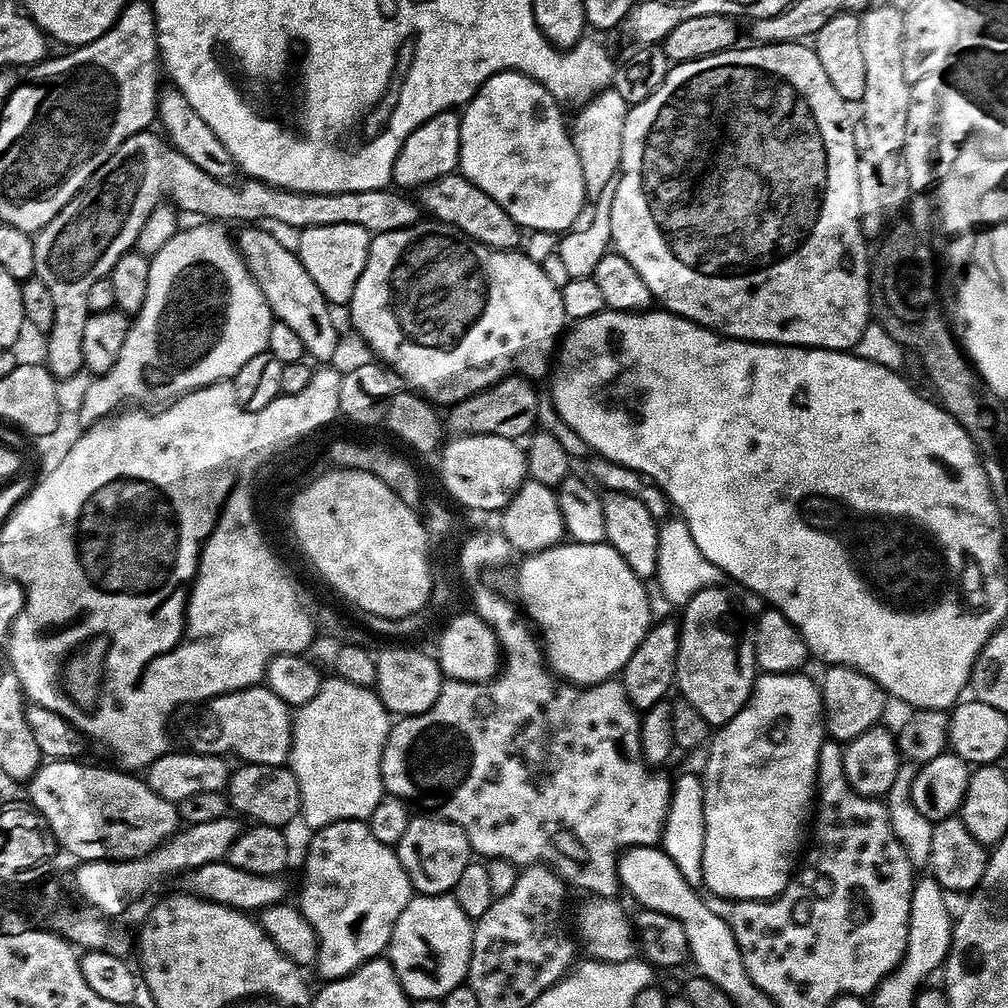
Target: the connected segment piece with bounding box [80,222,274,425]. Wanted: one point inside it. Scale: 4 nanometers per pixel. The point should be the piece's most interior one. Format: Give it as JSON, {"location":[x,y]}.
{"location":[203,318]}

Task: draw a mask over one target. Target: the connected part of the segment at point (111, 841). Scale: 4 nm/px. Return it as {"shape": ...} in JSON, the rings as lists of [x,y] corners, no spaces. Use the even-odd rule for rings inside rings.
{"shape":[[[79,759],[53,760],[41,763],[40,769],[27,781],[27,803],[40,813],[53,840],[63,851],[85,860],[133,860],[154,850],[164,840],[169,840],[181,827],[180,809],[173,801],[162,798],[150,790],[147,779],[124,770],[95,768],[80,764]]]}

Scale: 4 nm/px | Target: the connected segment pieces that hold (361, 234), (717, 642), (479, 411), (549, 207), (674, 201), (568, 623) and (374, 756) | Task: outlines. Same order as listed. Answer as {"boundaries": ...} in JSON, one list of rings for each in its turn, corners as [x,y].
{"boundaries":[[[[314,226],[299,233],[300,241],[294,244],[294,251],[300,257],[306,274],[314,278],[314,286],[322,290],[329,305],[351,305],[354,286],[366,270],[366,258],[370,254],[373,233],[362,230],[362,226]]],[[[724,586],[698,591],[678,616],[680,641],[676,659],[675,687],[679,695],[706,718],[710,726],[730,722],[742,710],[758,675],[754,654],[754,624]]],[[[515,374],[506,376],[497,384],[483,388],[470,398],[460,400],[451,405],[446,412],[446,428],[449,433],[458,436],[473,436],[486,434],[487,436],[505,436],[511,440],[524,438],[537,427],[536,421],[537,389],[522,376]]],[[[499,72],[473,94],[459,113],[459,171],[471,184],[490,194],[490,198],[494,198],[524,230],[563,234],[579,221],[576,219],[584,208],[586,193],[582,168],[566,127],[566,116],[564,120],[560,109],[558,101],[534,78],[521,72]]],[[[797,42],[797,43],[794,43],[794,44],[756,44],[756,45],[755,45],[755,46],[751,46],[751,47],[752,47],[752,48],[743,48],[743,46],[737,46],[737,47],[735,47],[735,48],[728,48],[728,49],[726,49],[726,50],[725,50],[725,52],[719,52],[719,53],[718,53],[718,54],[710,54],[710,55],[709,55],[709,56],[707,56],[707,57],[706,57],[706,58],[698,58],[698,59],[697,59],[697,60],[691,60],[691,61],[690,61],[690,62],[682,62],[682,63],[681,63],[681,64],[672,64],[672,65],[671,65],[671,67],[669,67],[669,69],[668,69],[668,73],[667,73],[667,74],[666,74],[666,78],[665,78],[665,79],[664,79],[664,81],[663,81],[663,82],[662,82],[662,86],[658,86],[658,90],[654,90],[654,94],[650,94],[650,98],[646,98],[646,99],[645,99],[645,100],[643,100],[643,101],[642,101],[642,102],[638,102],[638,103],[637,103],[637,104],[634,104],[634,105],[631,105],[631,107],[629,107],[629,109],[628,109],[628,117],[627,117],[627,118],[626,118],[626,122],[625,122],[625,123],[624,123],[624,129],[623,129],[623,130],[622,130],[622,154],[621,154],[621,155],[620,155],[620,171],[619,171],[619,173],[618,173],[618,179],[617,179],[617,180],[616,180],[616,181],[615,181],[615,184],[614,184],[614,187],[613,187],[613,188],[612,188],[612,189],[611,189],[611,192],[610,192],[610,197],[611,197],[611,196],[612,196],[612,201],[610,201],[610,203],[609,203],[609,204],[608,204],[608,205],[607,205],[607,207],[608,207],[608,209],[609,209],[609,210],[610,210],[610,230],[611,230],[611,231],[612,231],[612,243],[611,243],[611,247],[612,247],[612,248],[613,248],[613,249],[614,249],[614,251],[615,251],[615,252],[617,252],[617,253],[618,253],[618,254],[622,254],[622,258],[626,258],[626,262],[630,262],[630,266],[634,266],[634,270],[638,270],[638,274],[639,274],[639,275],[640,275],[640,277],[641,277],[641,278],[642,278],[642,282],[646,282],[646,286],[650,286],[650,290],[651,290],[651,291],[652,291],[652,294],[653,294],[653,297],[655,297],[655,299],[656,299],[656,300],[657,300],[657,301],[659,301],[659,303],[660,303],[660,300],[661,300],[661,302],[662,302],[662,303],[664,303],[664,304],[661,304],[661,305],[663,305],[663,307],[664,307],[664,308],[665,308],[665,309],[667,309],[667,311],[669,311],[669,312],[674,312],[674,313],[676,313],[676,315],[677,315],[677,316],[685,316],[685,318],[687,318],[687,319],[688,319],[688,320],[692,320],[692,321],[694,321],[694,322],[695,322],[695,323],[696,323],[696,324],[700,324],[700,325],[702,325],[702,326],[703,326],[703,327],[704,327],[704,328],[710,328],[710,329],[712,329],[712,331],[713,331],[713,332],[718,332],[718,333],[720,333],[720,335],[722,335],[722,336],[726,336],[726,337],[729,337],[729,338],[731,338],[731,339],[733,339],[733,340],[754,340],[754,341],[756,341],[756,343],[757,343],[757,344],[786,344],[786,345],[789,345],[789,346],[799,346],[799,347],[802,347],[802,348],[830,348],[830,349],[833,349],[833,350],[852,350],[852,349],[855,349],[855,346],[856,346],[856,343],[857,343],[857,342],[858,342],[858,340],[859,340],[859,338],[861,338],[861,336],[862,336],[862,332],[863,332],[863,330],[864,330],[864,328],[865,328],[865,327],[867,327],[867,325],[868,325],[868,324],[869,324],[869,323],[870,323],[870,301],[869,301],[869,299],[868,299],[868,281],[869,281],[869,279],[870,279],[870,248],[869,248],[869,252],[868,252],[868,248],[867,248],[867,246],[866,246],[866,245],[864,245],[864,244],[867,244],[867,243],[866,243],[866,238],[865,238],[865,237],[864,237],[864,235],[863,235],[863,234],[862,234],[862,230],[861,230],[861,229],[860,229],[860,215],[859,215],[859,214],[858,214],[858,162],[859,162],[859,161],[860,161],[860,160],[861,160],[861,159],[862,159],[862,156],[861,156],[861,153],[859,153],[859,152],[857,152],[857,151],[856,151],[856,148],[855,148],[855,146],[854,146],[854,140],[853,140],[853,139],[852,139],[852,138],[851,138],[851,126],[852,126],[852,123],[853,123],[853,121],[852,121],[852,120],[851,120],[851,119],[850,119],[850,117],[849,117],[849,118],[848,118],[848,108],[850,108],[850,104],[849,104],[849,101],[847,101],[847,100],[844,100],[844,99],[843,99],[843,98],[842,98],[842,94],[838,94],[838,90],[834,90],[834,86],[830,86],[830,78],[826,78],[826,70],[822,70],[822,62],[818,62],[818,54],[817,54],[817,53],[816,53],[816,50],[815,50],[815,47],[812,47],[812,46],[809,46],[809,45],[808,45],[808,44],[807,44],[807,43],[804,43],[804,42]]],[[[561,542],[541,552],[525,555],[521,560],[524,561],[516,572],[515,599],[523,615],[538,629],[544,659],[549,669],[561,681],[577,686],[600,684],[604,680],[619,677],[626,662],[630,662],[630,654],[638,650],[654,623],[652,604],[648,601],[647,590],[644,589],[647,588],[645,581],[640,580],[634,570],[630,570],[630,566],[622,562],[622,554],[618,554],[618,550],[614,550],[606,542]]],[[[335,674],[329,676],[310,702],[306,702],[303,708],[295,709],[292,718],[290,767],[300,791],[300,816],[312,830],[339,820],[367,821],[374,806],[386,794],[380,777],[380,763],[384,744],[388,741],[388,731],[393,725],[390,713],[372,688],[346,682]]]]}

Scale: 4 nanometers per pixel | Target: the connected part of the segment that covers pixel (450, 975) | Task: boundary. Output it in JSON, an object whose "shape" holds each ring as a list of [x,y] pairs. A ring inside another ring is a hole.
{"shape":[[[413,895],[412,900],[398,914],[398,922],[386,949],[386,959],[396,971],[398,982],[412,1000],[443,1001],[450,990],[468,979],[472,953],[473,921],[458,906],[455,895]]]}

